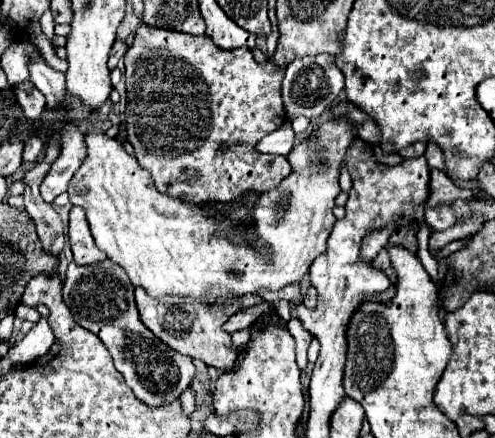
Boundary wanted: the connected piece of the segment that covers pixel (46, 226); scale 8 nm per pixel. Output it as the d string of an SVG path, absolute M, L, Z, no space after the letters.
M48 139L48 147L46 153L42 157L42 161L38 161L30 171L24 173L24 205L26 211L30 213L30 217L36 223L36 231L40 237L42 247L46 249L46 253L54 255L58 259L62 247L64 247L64 229L62 229L62 221L60 215L52 209L52 205L46 205L40 197L40 183L44 181L46 173L50 171L54 159L60 155L60 143L56 139Z

